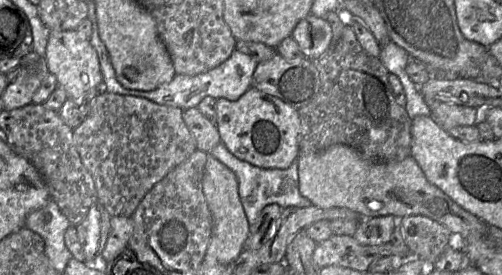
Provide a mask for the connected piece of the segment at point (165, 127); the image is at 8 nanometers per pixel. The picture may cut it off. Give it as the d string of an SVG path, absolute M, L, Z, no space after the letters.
M101 90L84 121L73 129L75 146L95 183L97 202L110 216L130 217L151 188L197 149L195 138L184 122L183 111L145 98Z

